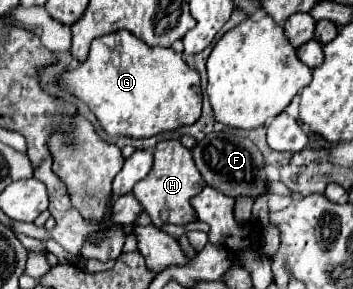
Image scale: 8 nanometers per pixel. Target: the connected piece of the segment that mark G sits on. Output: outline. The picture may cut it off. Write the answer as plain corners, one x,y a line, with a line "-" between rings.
128,30
96,38
88,60
68,70
60,84
90,106
108,134
150,138
160,132
190,126
200,118
200,74
188,68
182,54
172,48
150,48

